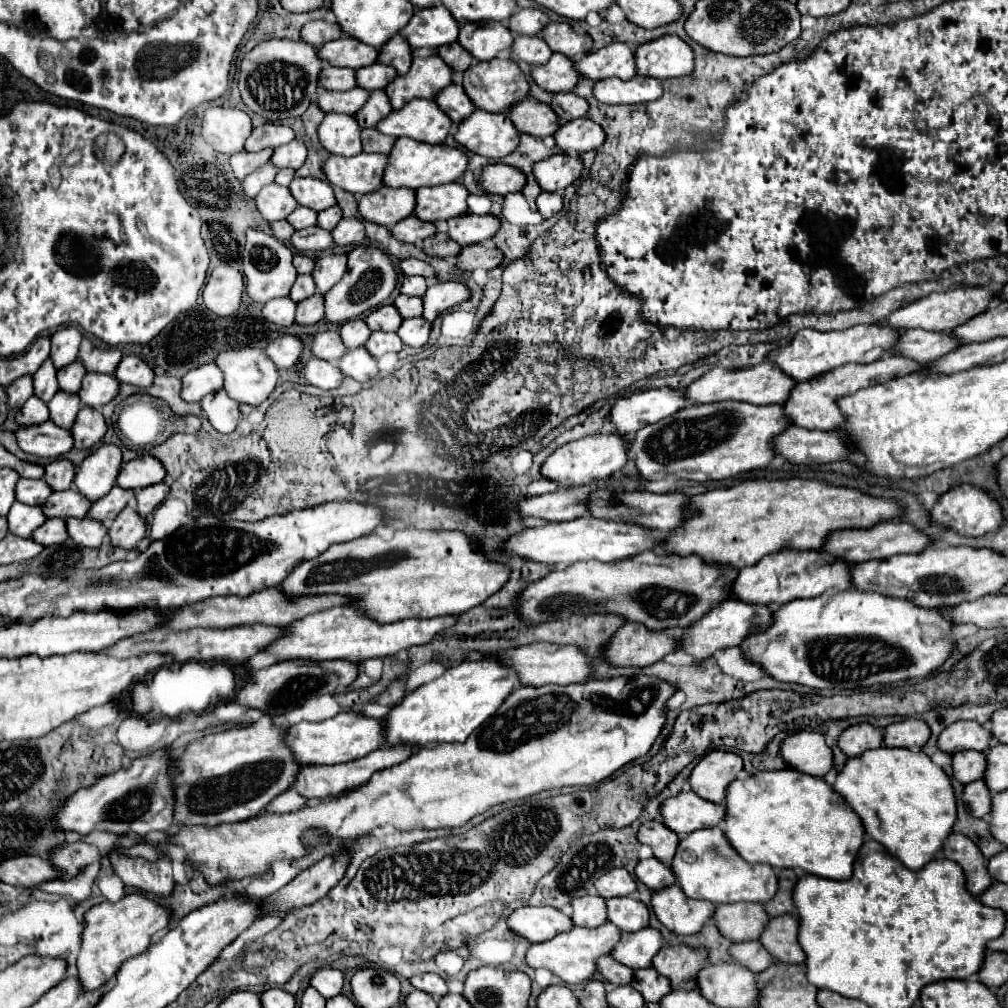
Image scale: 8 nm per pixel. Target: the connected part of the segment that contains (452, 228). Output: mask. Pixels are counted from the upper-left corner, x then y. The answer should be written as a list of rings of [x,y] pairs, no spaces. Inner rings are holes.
[[[464,214],[448,222],[448,236],[460,246],[470,246],[490,240],[498,232],[498,228],[500,228],[500,220],[490,214],[486,216]]]

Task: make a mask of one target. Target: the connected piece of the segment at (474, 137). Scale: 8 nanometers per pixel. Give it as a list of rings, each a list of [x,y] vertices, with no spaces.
[[[474,110],[458,124],[454,140],[470,152],[500,160],[516,150],[520,134],[506,114]]]

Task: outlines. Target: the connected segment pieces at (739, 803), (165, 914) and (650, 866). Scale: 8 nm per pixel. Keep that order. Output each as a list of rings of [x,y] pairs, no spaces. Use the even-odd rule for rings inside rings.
[[[784,768],[776,772],[756,772],[744,780],[734,780],[726,788],[726,818],[722,830],[730,838],[730,846],[738,850],[742,860],[750,864],[770,864],[772,868],[800,868],[802,872],[844,880],[850,878],[854,856],[864,842],[864,828],[860,818],[842,804],[842,798],[834,794],[822,778],[806,776],[798,770]]]
[[[134,892],[126,894],[120,902],[96,904],[86,912],[84,918],[86,918],[86,928],[82,932],[82,948],[76,966],[82,986],[86,986],[86,990],[96,990],[102,984],[106,984],[110,978],[114,978],[122,962],[146,952],[146,948],[150,946],[150,938],[158,930],[168,928],[172,912],[152,902],[144,894]]]
[[[648,858],[648,860],[642,860],[638,862],[636,870],[634,870],[636,878],[646,884],[650,890],[662,890],[666,886],[672,886],[676,882],[672,870],[668,866],[664,866],[660,860],[656,858]]]

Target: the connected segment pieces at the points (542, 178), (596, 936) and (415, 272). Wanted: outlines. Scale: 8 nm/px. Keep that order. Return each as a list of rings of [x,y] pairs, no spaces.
[[[556,154],[532,166],[532,174],[538,186],[544,192],[558,192],[558,194],[562,194],[566,186],[576,182],[580,178],[580,172],[582,172],[580,158],[568,154]]]
[[[606,922],[598,928],[572,928],[568,932],[556,934],[552,940],[530,944],[526,950],[526,964],[530,968],[548,968],[566,984],[578,984],[590,980],[596,970],[596,958],[602,954],[610,954],[614,944],[620,940],[620,932],[614,924]]]
[[[408,258],[408,260],[402,260],[400,262],[400,270],[404,276],[422,276],[426,278],[428,282],[434,280],[434,270],[422,262],[422,260],[416,260],[416,258]]]

